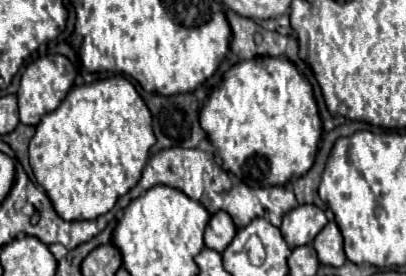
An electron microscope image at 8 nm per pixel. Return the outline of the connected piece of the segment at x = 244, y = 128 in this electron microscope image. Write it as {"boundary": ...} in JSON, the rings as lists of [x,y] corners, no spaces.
{"boundary":[[[255,56],[231,66],[223,76],[221,88],[201,108],[201,128],[207,132],[221,168],[247,186],[277,186],[303,176],[313,166],[323,134],[313,86],[287,56]]]}

